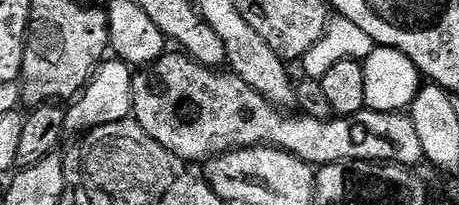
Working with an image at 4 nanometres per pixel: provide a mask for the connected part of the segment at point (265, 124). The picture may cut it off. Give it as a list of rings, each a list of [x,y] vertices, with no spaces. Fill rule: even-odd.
[[[165,53],[160,59],[146,67],[139,68],[132,76],[132,112],[138,125],[146,129],[162,149],[180,159],[200,159],[207,161],[214,155],[222,155],[226,151],[234,151],[238,147],[259,147],[267,145],[279,147],[297,155],[303,163],[325,167],[328,163],[345,165],[357,159],[367,163],[397,163],[403,167],[415,168],[416,162],[424,159],[422,141],[418,141],[418,129],[414,129],[414,121],[407,114],[398,111],[369,111],[367,109],[331,119],[315,119],[303,113],[288,115],[287,110],[271,103],[262,93],[250,89],[246,81],[237,75],[225,73],[220,69],[203,67],[195,63],[183,53]]]

